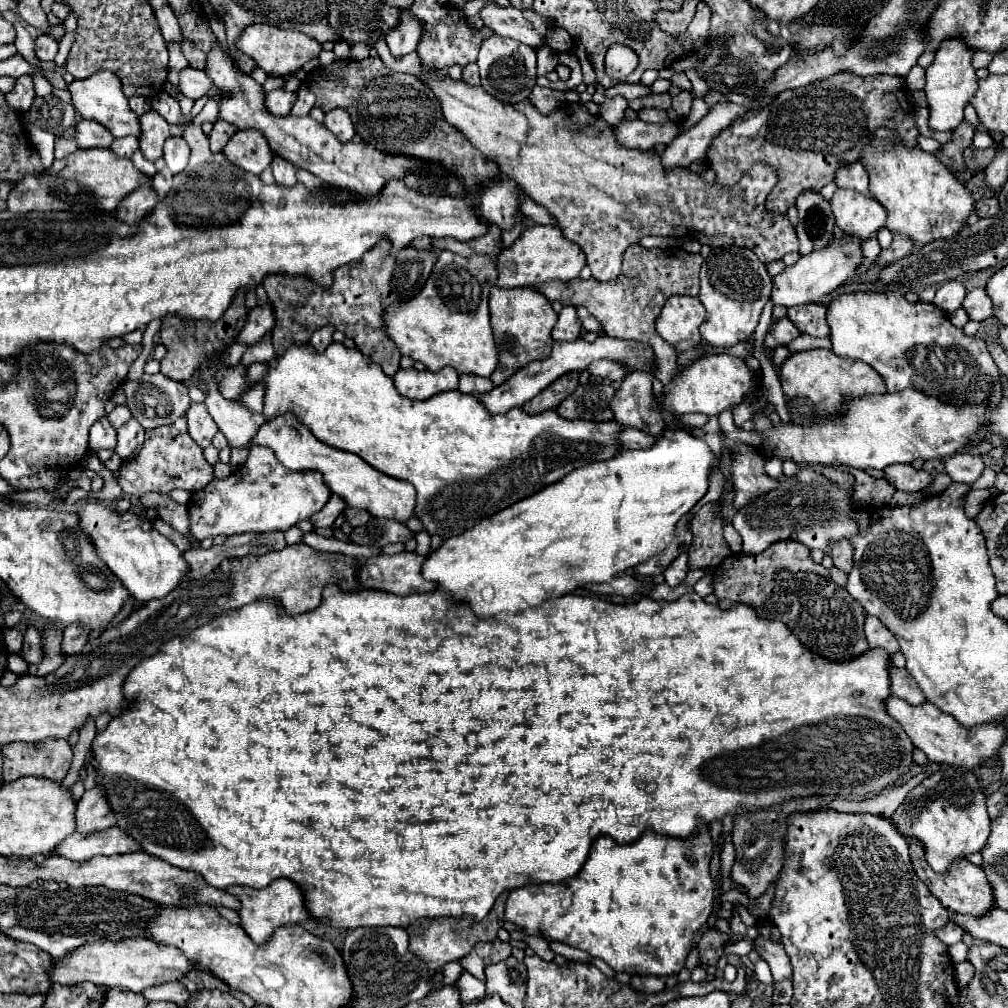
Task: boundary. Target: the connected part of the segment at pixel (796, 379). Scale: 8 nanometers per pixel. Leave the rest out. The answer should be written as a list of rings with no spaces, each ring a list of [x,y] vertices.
[[[811,349],[793,353],[779,371],[787,411],[791,421],[801,427],[811,427],[817,423],[831,421],[839,411],[843,411],[843,403],[851,397],[861,395],[883,395],[887,393],[881,375],[867,363],[859,363],[853,359],[839,359],[833,351],[827,349]]]

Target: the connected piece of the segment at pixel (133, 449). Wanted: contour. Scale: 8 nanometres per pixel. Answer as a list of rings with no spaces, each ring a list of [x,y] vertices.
[[[129,419],[123,427],[117,429],[117,447],[115,453],[121,459],[129,459],[137,453],[137,449],[143,445],[143,427],[135,419]]]

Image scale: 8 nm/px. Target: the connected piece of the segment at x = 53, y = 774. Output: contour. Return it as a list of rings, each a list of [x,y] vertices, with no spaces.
[[[43,739],[39,743],[15,741],[1,747],[3,751],[3,783],[17,781],[25,775],[63,781],[69,771],[73,749],[67,739]]]

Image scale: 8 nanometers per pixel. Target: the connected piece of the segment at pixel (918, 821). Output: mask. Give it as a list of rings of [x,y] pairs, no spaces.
[[[947,767],[921,781],[897,807],[891,821],[901,835],[915,839],[923,845],[927,863],[939,873],[949,871],[955,859],[967,859],[969,855],[983,849],[989,837],[989,815],[985,807],[985,795],[979,789],[973,773],[955,771]]]

